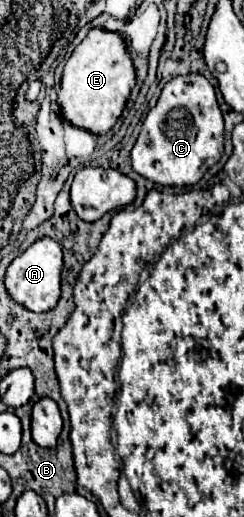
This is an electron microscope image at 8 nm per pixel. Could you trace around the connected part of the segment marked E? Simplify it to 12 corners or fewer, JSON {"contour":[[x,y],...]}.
{"contour":[[91,29],[63,67],[59,113],[105,135],[135,67],[119,33]]}

